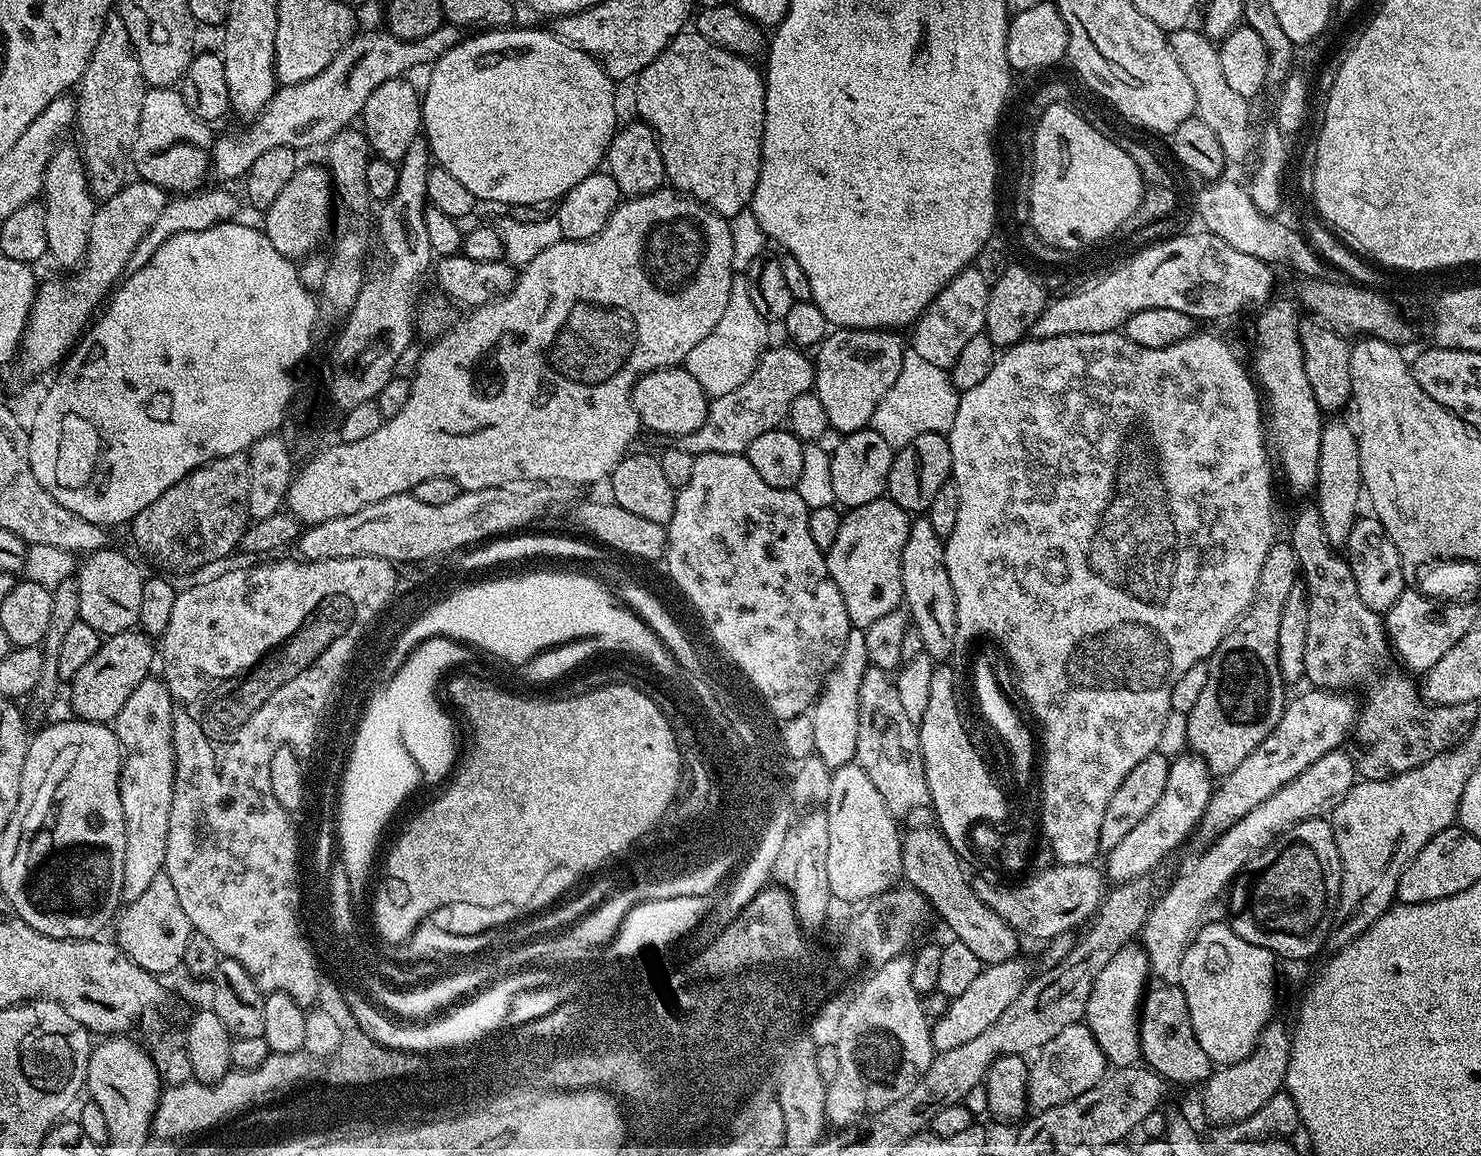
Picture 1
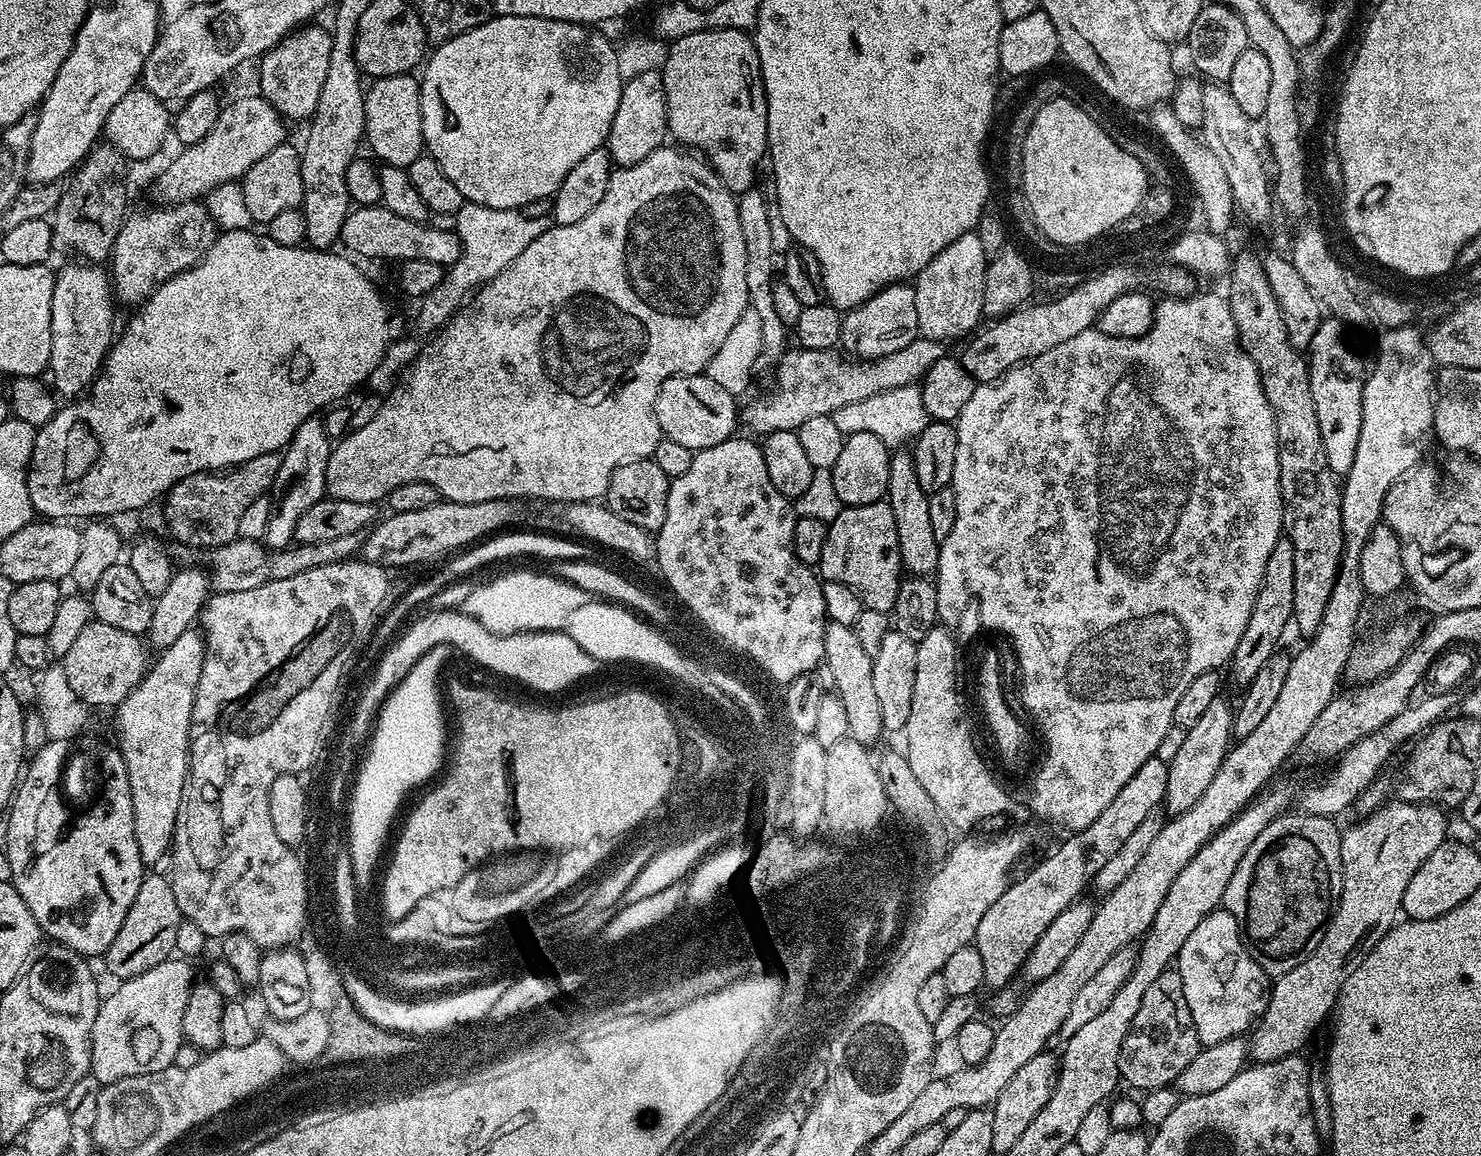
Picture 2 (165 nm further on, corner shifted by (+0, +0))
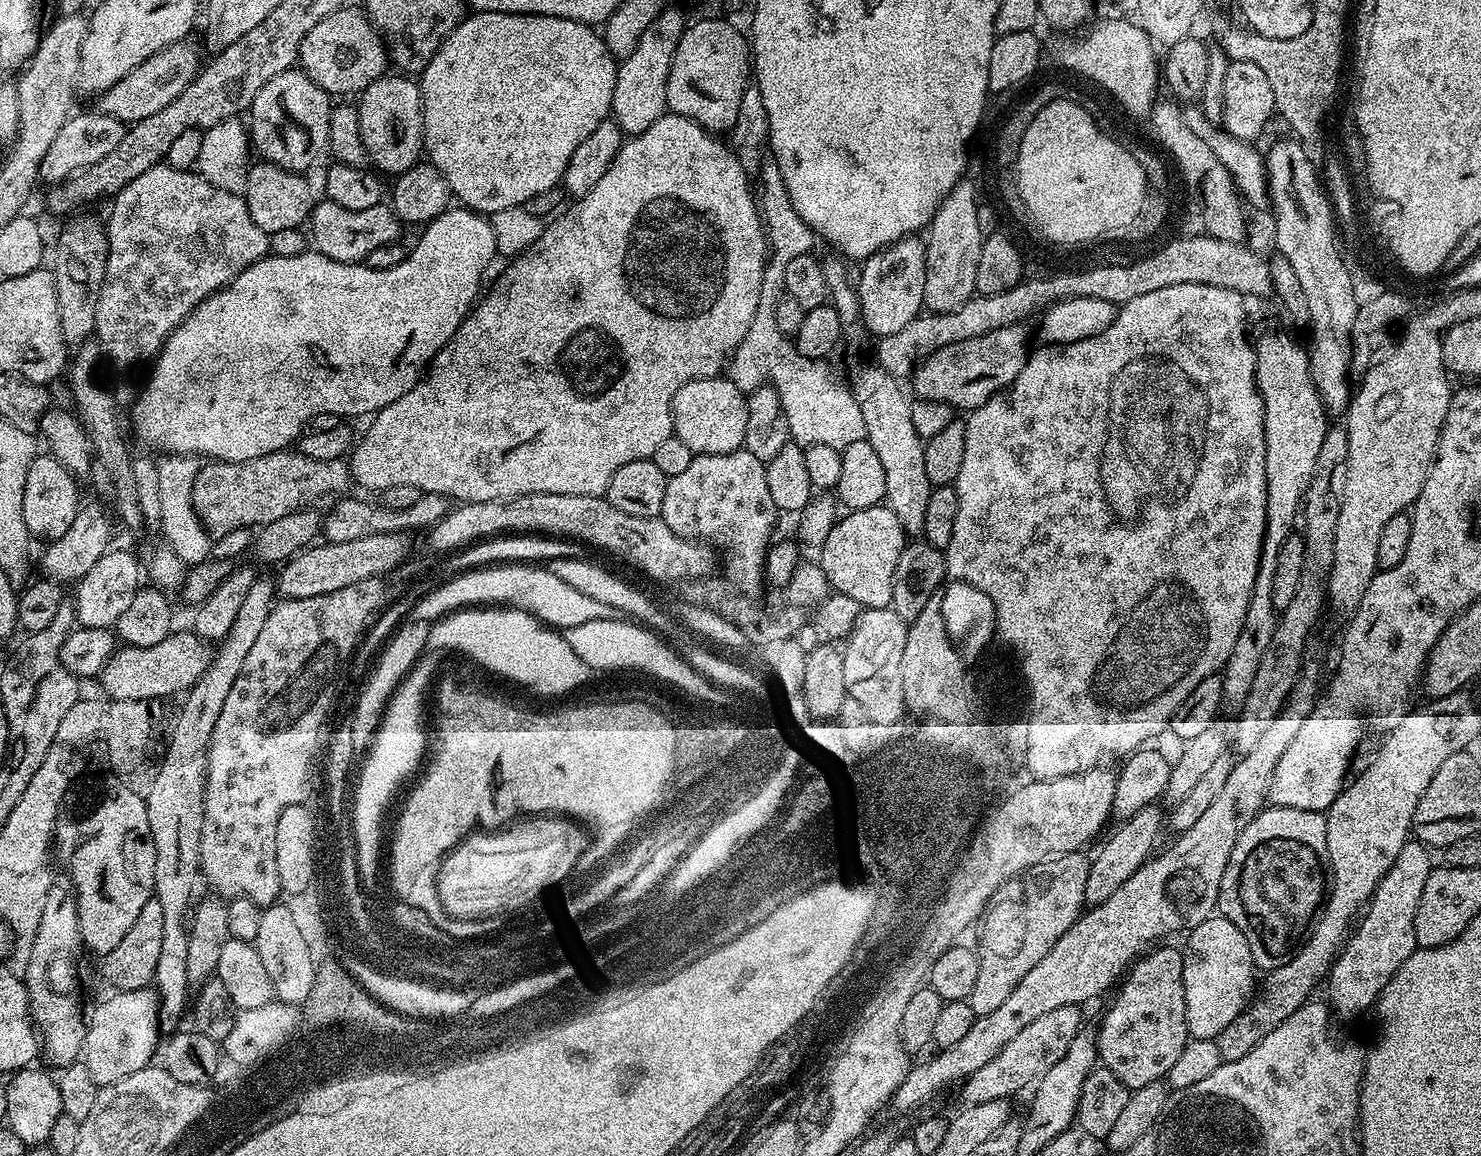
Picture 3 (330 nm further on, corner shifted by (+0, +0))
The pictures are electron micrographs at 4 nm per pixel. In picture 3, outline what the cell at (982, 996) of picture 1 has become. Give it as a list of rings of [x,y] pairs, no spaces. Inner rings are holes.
[[[1148,804],[1138,814],[1134,814],[1128,820],[1121,820],[1115,826],[1112,833],[1107,833],[1108,841],[1096,852],[1096,857],[1088,860],[1088,872],[1086,873],[1085,901],[1089,905],[1101,904],[1126,882],[1126,878],[1140,869],[1153,855],[1152,847],[1160,836],[1160,824],[1162,828],[1162,812],[1160,816],[1159,807],[1156,804]]]

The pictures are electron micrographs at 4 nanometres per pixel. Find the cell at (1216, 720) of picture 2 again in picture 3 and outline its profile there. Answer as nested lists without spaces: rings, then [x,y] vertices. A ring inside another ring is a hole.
[[[1260,324],[1254,328],[1254,347],[1256,350],[1256,385],[1264,403],[1264,437],[1266,438],[1266,530],[1262,550],[1258,558],[1258,574],[1254,574],[1254,590],[1250,594],[1250,602],[1246,606],[1246,618],[1242,618],[1242,630],[1238,630],[1238,642],[1234,642],[1234,650],[1230,650],[1230,658],[1222,669],[1224,681],[1224,704],[1239,709],[1244,703],[1246,694],[1250,694],[1250,682],[1254,682],[1254,674],[1258,674],[1258,666],[1262,663],[1262,654],[1266,654],[1266,646],[1270,646],[1270,638],[1274,638],[1274,626],[1278,609],[1274,606],[1274,573],[1278,563],[1278,553],[1282,550],[1282,542],[1294,535],[1298,517],[1302,512],[1304,495],[1310,486],[1310,478],[1314,474],[1314,465],[1318,463],[1318,450],[1322,450],[1322,438],[1326,438],[1330,427],[1330,417],[1324,411],[1324,403],[1314,386],[1314,378],[1310,374],[1310,362],[1305,345],[1299,344],[1290,333],[1276,324]]]

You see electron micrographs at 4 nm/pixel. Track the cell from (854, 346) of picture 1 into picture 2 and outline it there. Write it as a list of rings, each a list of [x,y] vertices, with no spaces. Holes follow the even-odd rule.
[[[901,282],[899,284],[886,286],[881,292],[875,292],[869,300],[851,309],[851,311],[844,316],[839,347],[843,349],[849,357],[857,360],[877,360],[883,356],[894,354],[894,350],[902,350],[902,346],[910,346],[910,342],[918,339],[919,331],[916,289],[911,283]]]

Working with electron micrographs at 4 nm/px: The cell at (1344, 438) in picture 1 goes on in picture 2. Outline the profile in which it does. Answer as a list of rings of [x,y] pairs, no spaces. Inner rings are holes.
[[[1335,318],[1321,319],[1318,334],[1306,349],[1308,373],[1310,374],[1310,394],[1314,394],[1314,414],[1318,414],[1318,430],[1322,434],[1322,447],[1326,449],[1326,462],[1330,462],[1333,476],[1343,478],[1348,475],[1350,466],[1354,466],[1354,454],[1358,451],[1358,434],[1362,434],[1362,390],[1366,379],[1366,364],[1348,345],[1344,337],[1345,325]]]

